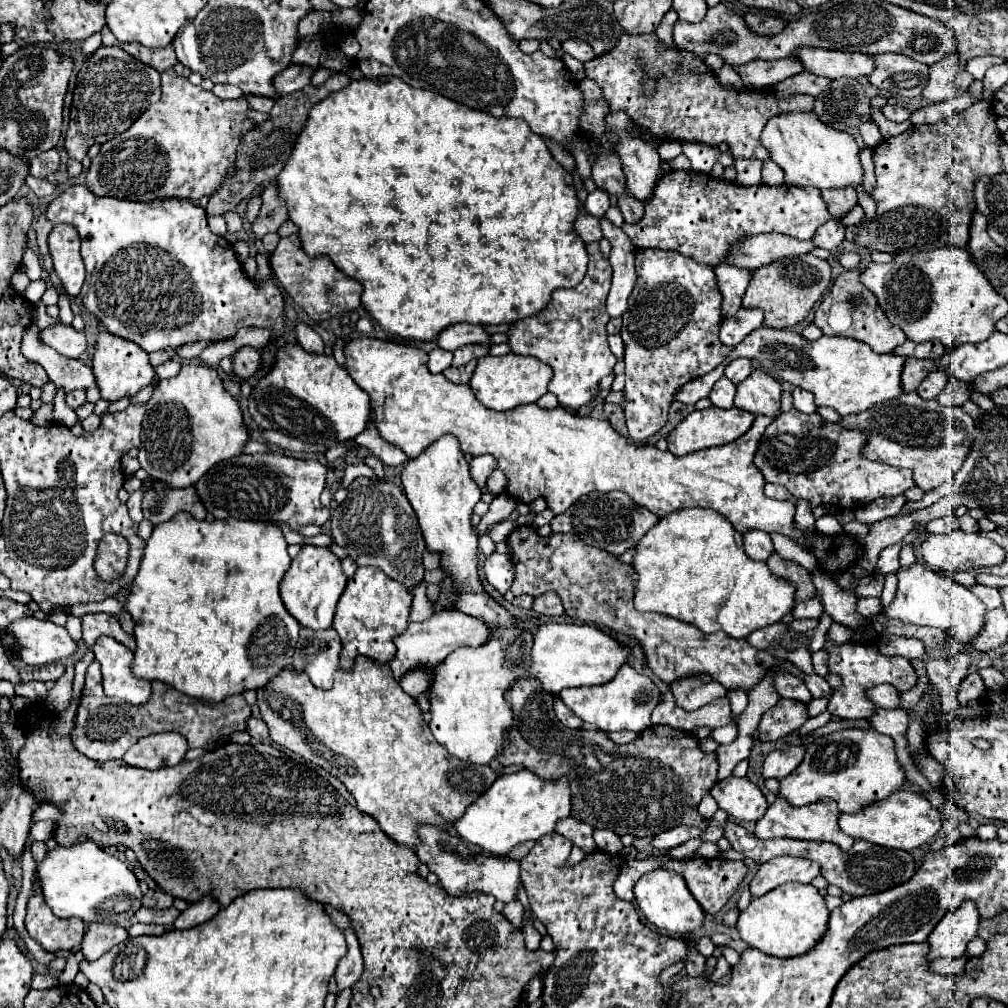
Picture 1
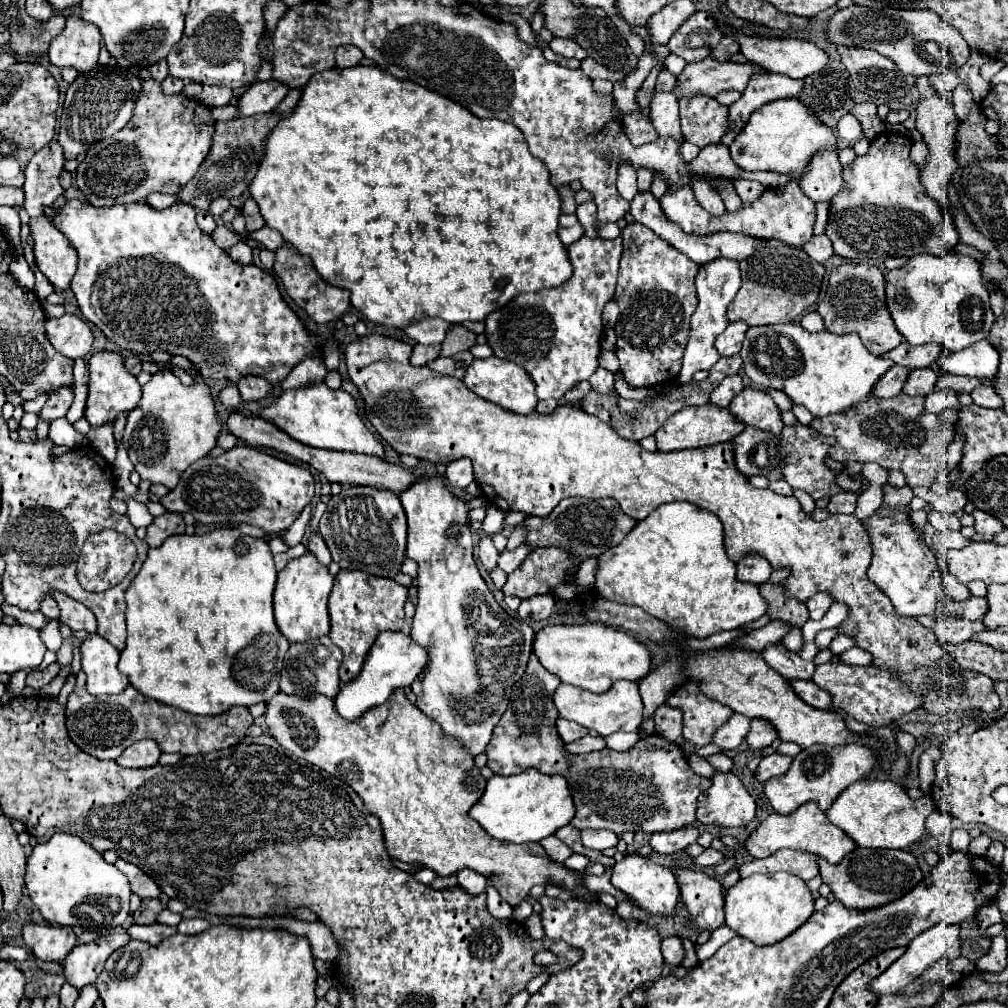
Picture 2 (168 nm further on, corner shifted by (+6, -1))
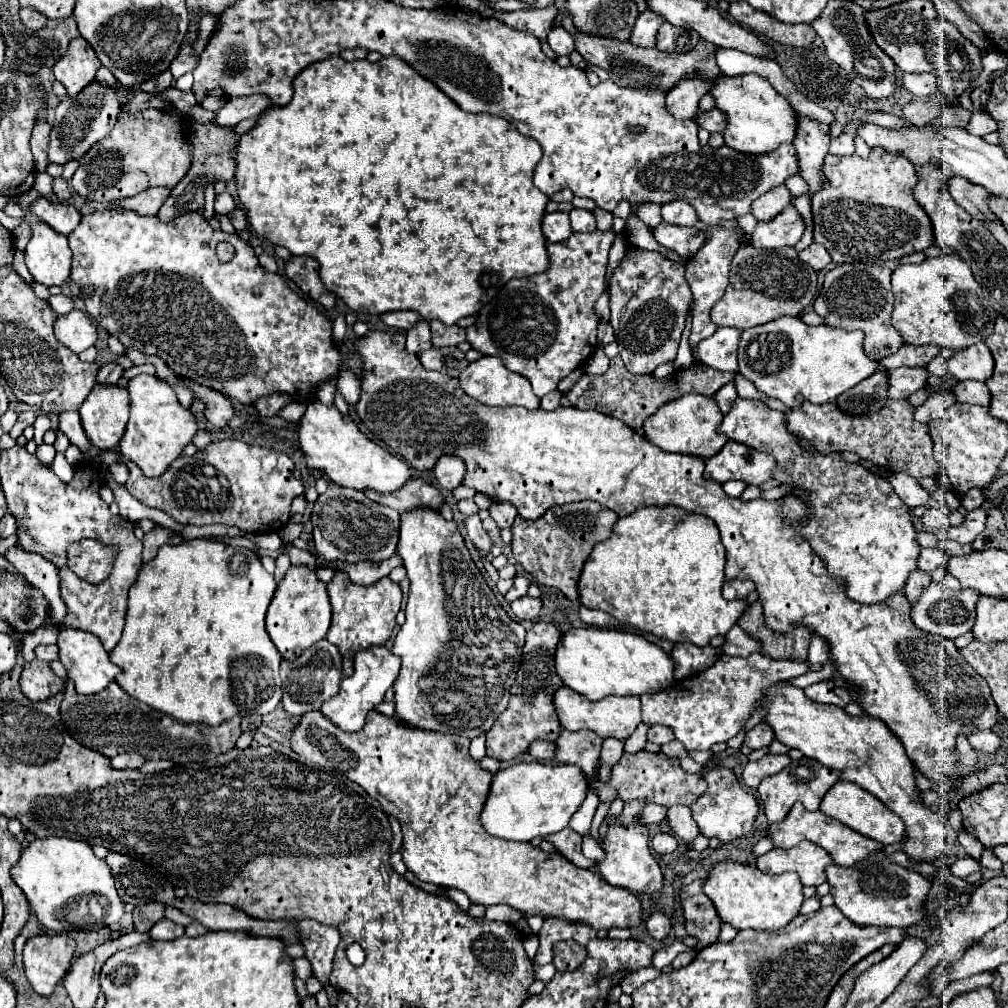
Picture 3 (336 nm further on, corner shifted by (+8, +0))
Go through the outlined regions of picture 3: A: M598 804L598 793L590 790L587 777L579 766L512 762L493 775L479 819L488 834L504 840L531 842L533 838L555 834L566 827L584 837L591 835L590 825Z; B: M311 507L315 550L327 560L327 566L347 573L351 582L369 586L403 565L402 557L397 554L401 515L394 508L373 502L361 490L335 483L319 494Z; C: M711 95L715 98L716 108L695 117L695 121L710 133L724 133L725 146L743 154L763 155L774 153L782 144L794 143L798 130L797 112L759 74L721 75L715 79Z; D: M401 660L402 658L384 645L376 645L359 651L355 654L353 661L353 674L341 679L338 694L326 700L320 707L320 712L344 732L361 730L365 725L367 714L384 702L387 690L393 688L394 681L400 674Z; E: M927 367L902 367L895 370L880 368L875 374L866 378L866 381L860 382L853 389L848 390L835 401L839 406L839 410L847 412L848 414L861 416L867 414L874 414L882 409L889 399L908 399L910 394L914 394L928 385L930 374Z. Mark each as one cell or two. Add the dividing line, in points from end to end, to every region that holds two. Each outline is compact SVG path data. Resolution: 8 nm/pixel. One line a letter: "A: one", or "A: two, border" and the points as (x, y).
A: two, border (589, 789), (582, 804), (569, 820), (569, 826)
B: two, border (396, 553), (394, 552), (380, 561), (346, 562), (336, 560), (327, 562)
C: two, border (716, 108), (719, 108), (726, 116), (724, 132)
D: one
E: two, border (888, 371), (888, 385), (886, 387), (888, 399)

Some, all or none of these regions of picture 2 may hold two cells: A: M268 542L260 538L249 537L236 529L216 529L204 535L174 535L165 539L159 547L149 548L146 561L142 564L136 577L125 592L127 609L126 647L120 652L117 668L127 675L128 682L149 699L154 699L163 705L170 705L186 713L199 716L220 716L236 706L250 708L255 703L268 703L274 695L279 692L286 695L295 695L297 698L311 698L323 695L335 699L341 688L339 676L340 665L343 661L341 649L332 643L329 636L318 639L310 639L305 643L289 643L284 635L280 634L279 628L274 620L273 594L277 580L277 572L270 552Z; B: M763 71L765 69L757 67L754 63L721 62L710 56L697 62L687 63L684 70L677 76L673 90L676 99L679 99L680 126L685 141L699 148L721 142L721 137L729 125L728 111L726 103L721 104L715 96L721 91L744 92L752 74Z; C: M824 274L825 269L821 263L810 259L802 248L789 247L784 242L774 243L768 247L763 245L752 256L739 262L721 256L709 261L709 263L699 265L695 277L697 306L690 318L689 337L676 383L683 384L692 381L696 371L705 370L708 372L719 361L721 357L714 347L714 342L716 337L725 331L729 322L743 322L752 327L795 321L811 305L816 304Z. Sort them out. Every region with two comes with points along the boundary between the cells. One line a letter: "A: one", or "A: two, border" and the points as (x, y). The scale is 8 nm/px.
A: two, border (290, 643), (282, 660), (282, 669), (278, 682), (279, 691)
B: two, border (714, 98), (706, 94), (696, 94), (693, 97), (682, 97), (679, 100)
C: two, border (739, 262), (738, 268), (741, 284), (725, 310), (725, 316), (729, 321)

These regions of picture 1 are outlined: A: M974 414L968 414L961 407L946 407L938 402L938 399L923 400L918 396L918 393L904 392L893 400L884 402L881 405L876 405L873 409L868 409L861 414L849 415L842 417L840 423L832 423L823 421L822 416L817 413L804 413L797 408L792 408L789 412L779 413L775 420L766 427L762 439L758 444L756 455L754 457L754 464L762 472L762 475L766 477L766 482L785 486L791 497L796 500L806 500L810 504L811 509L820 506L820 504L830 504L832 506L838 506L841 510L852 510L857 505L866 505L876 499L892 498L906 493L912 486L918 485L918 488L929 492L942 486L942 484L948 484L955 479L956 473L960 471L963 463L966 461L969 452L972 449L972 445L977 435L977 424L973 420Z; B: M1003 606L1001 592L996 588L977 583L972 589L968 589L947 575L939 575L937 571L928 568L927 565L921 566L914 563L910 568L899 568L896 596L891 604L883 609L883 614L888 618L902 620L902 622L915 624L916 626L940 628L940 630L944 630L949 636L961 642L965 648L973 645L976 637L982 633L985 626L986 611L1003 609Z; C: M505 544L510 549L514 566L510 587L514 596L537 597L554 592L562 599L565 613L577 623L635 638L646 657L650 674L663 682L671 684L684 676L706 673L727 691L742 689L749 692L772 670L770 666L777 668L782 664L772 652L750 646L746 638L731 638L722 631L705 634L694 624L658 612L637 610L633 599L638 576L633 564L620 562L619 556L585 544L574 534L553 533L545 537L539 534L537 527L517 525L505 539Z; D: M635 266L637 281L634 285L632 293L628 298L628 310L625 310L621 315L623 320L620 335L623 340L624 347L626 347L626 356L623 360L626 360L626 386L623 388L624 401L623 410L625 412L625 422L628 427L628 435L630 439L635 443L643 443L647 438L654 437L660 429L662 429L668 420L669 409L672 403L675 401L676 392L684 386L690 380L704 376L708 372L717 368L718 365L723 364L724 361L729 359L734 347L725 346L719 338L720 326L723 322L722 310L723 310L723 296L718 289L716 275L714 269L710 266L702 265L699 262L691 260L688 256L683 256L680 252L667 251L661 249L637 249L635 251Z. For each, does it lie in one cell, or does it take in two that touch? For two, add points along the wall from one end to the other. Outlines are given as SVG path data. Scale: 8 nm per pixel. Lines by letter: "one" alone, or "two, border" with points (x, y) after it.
A: two, border (839, 425), (861, 431), (866, 437), (862, 450), (866, 457), (907, 468), (915, 484)
B: two, border (971, 589), (979, 600), (987, 610)
C: one
D: one

